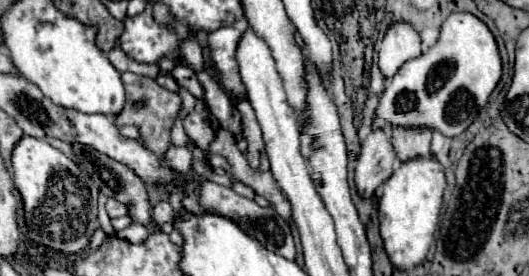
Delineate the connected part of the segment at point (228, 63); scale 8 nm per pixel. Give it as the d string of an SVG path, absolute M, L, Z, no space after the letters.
M241 21L241 25L231 25L231 27L223 27L223 29L209 33L211 59L221 71L219 85L231 99L233 95L245 95L245 85L239 77L239 63L235 59L237 45L245 29L247 29L247 23Z

